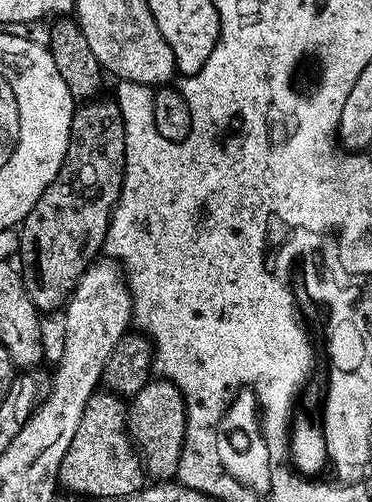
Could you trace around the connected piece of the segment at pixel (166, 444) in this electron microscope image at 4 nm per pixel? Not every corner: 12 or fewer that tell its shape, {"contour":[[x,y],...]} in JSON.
{"contour":[[151,379],[129,398],[126,427],[147,474],[177,478],[186,404]]}

